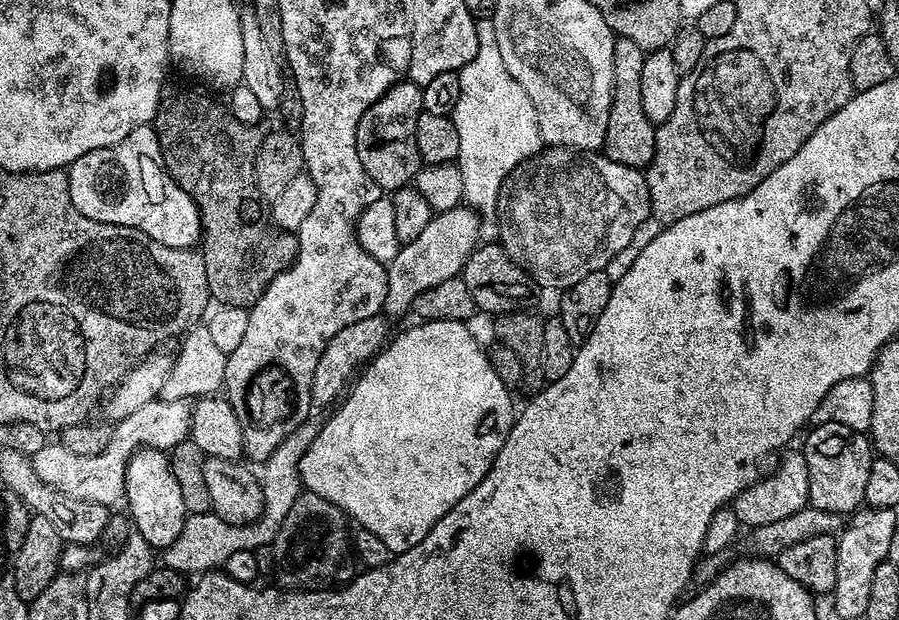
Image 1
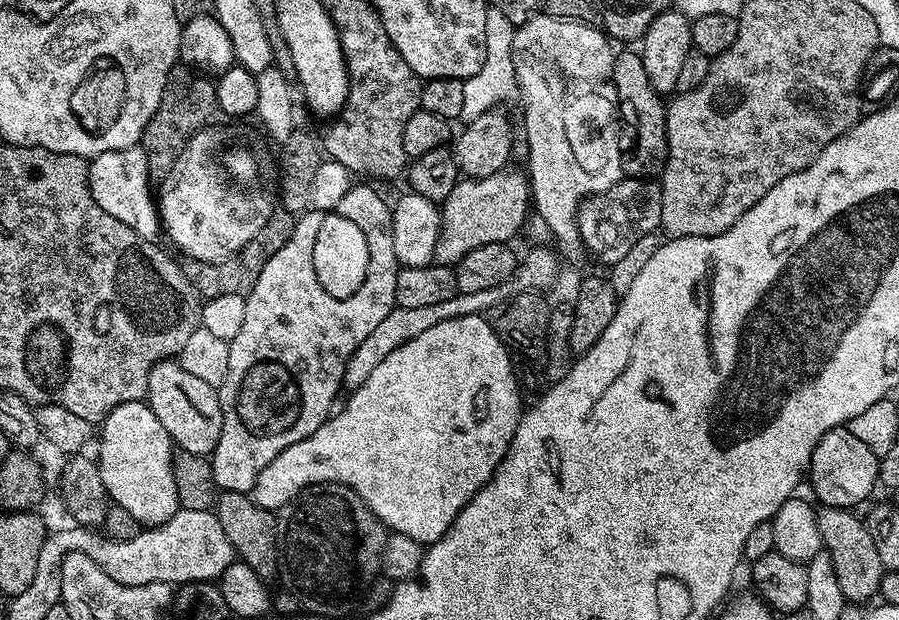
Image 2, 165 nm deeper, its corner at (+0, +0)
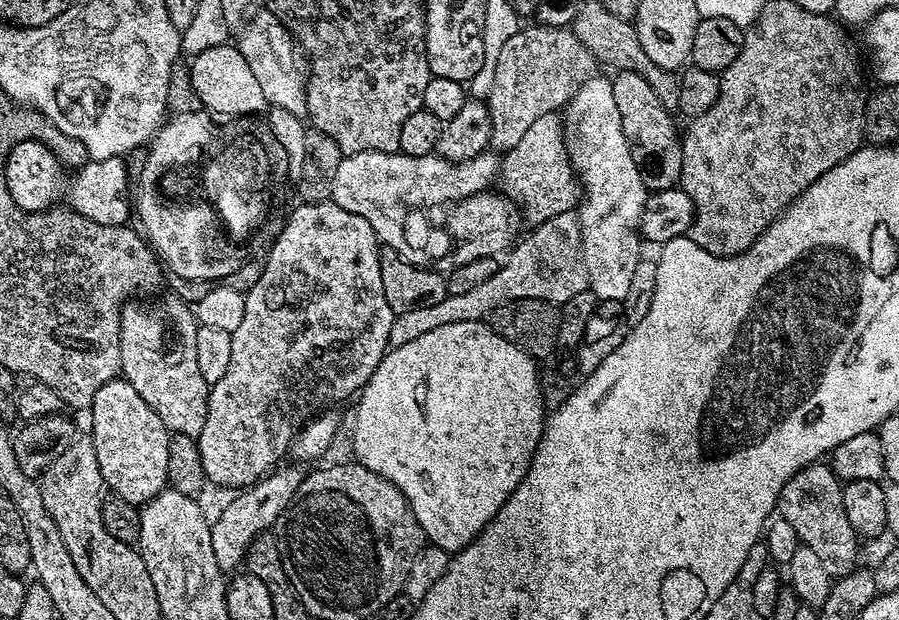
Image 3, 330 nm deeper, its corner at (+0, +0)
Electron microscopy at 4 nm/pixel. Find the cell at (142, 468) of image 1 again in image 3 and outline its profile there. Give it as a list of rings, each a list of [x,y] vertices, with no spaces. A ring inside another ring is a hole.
[[[123,378],[106,382],[106,386],[94,394],[90,415],[90,439],[94,442],[94,454],[98,454],[98,466],[107,491],[137,506],[147,504],[159,492],[165,491],[168,483],[166,450],[170,433],[162,418],[142,402],[138,390]]]

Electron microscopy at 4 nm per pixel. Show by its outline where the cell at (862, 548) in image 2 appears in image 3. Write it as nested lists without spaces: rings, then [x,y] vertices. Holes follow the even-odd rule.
[[[817,462],[798,470],[798,474],[782,486],[778,516],[794,526],[803,547],[814,550],[828,576],[839,578],[858,567],[856,559],[860,556],[861,541],[854,526],[850,526],[850,518],[846,518],[842,481],[827,463]]]

